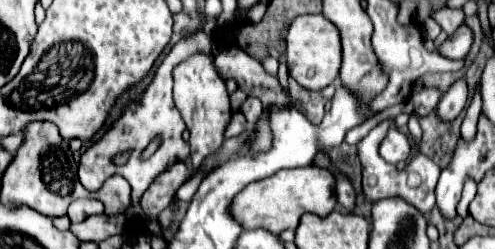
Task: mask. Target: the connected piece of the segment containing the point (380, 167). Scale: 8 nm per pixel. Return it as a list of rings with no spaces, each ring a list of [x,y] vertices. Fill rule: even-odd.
[[[388,118],[382,121],[375,128],[356,145],[358,147],[358,157],[360,157],[360,163],[362,163],[362,193],[364,193],[364,199],[368,203],[376,203],[380,199],[386,199],[386,197],[402,197],[406,199],[408,203],[412,203],[418,211],[422,213],[430,213],[432,207],[436,205],[436,183],[438,183],[438,175],[440,175],[440,167],[430,159],[426,157],[422,151],[420,151],[420,143],[416,145],[416,155],[410,159],[410,165],[406,165],[404,169],[396,169],[396,165],[390,165],[386,163],[382,157],[380,157],[379,146],[386,136],[388,129],[392,125],[393,118]]]

